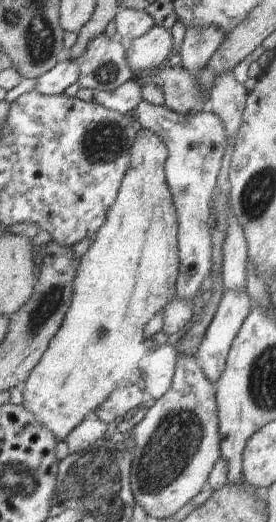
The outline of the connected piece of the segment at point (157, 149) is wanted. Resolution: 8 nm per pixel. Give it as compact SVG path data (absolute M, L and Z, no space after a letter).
M142 128L130 149L129 169L122 179L116 200L108 209L104 224L93 236L89 249L80 257L71 303L60 330L25 380L22 406L50 430L58 443L88 418L113 390L138 383L142 378L139 362L148 354L148 347L144 346L144 341L150 336L146 332L147 324L165 308L167 302L176 298L178 223L165 179L167 156L166 145L159 136Z

